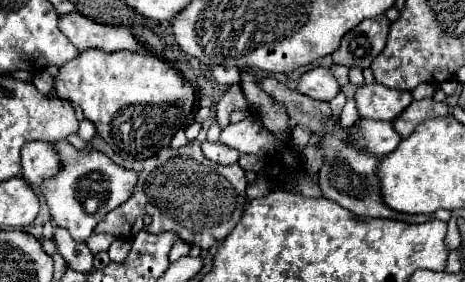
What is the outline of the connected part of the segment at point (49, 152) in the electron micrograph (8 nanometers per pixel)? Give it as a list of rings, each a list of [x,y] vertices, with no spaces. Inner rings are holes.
[[[32,141],[24,145],[22,151],[22,177],[30,185],[40,185],[60,173],[62,159],[56,147],[48,141]]]

